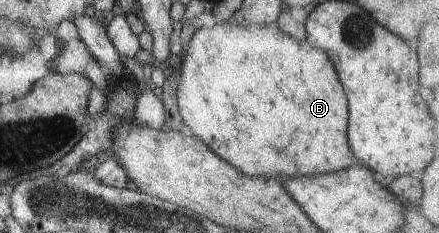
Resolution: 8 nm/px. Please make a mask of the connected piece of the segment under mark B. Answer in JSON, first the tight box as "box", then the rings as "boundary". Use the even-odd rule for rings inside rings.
{"box":[177,20,360,178],"boundary":[[[234,20],[224,21],[223,23],[218,22],[213,28],[203,26],[195,30],[190,46],[187,48],[187,56],[182,57],[182,66],[177,97],[179,113],[183,117],[183,122],[216,156],[219,156],[246,176],[289,178],[301,175],[321,175],[322,173],[335,173],[347,169],[354,162],[355,164],[360,163],[354,159],[351,150],[349,150],[350,145],[348,144],[347,135],[349,112],[345,90],[343,90],[343,86],[341,86],[339,78],[337,78],[337,72],[335,72],[329,56],[323,50],[311,47],[307,41],[298,42],[273,23],[271,25],[254,24],[241,27]]]}

